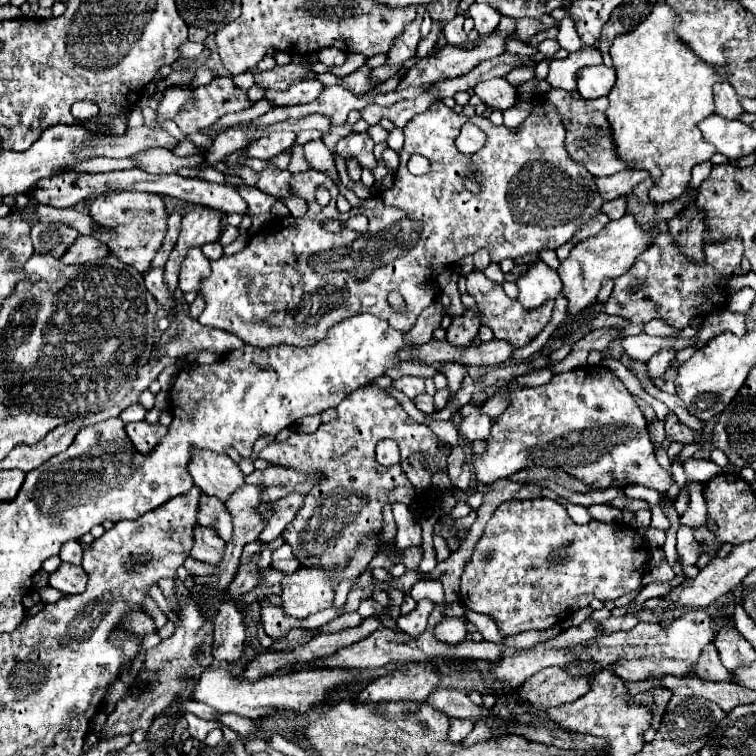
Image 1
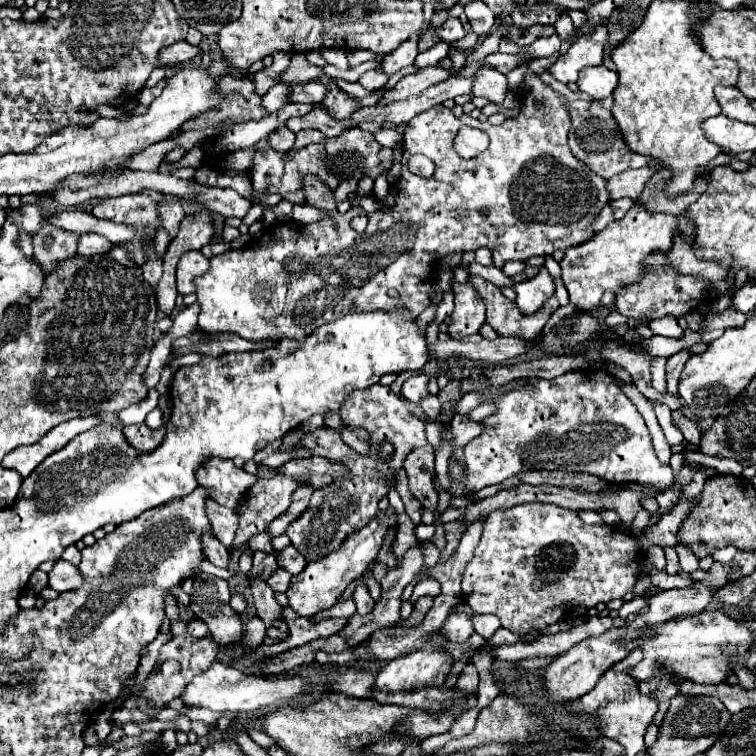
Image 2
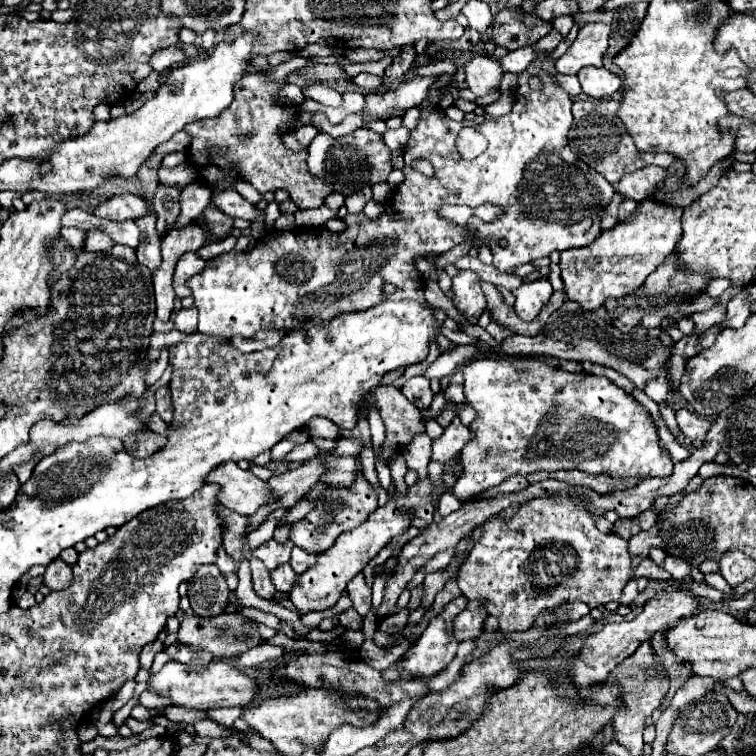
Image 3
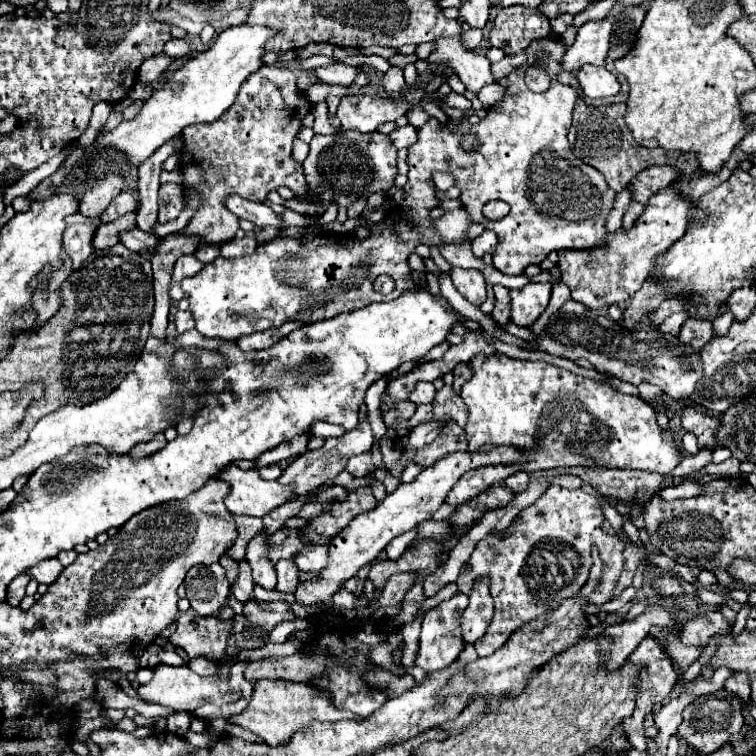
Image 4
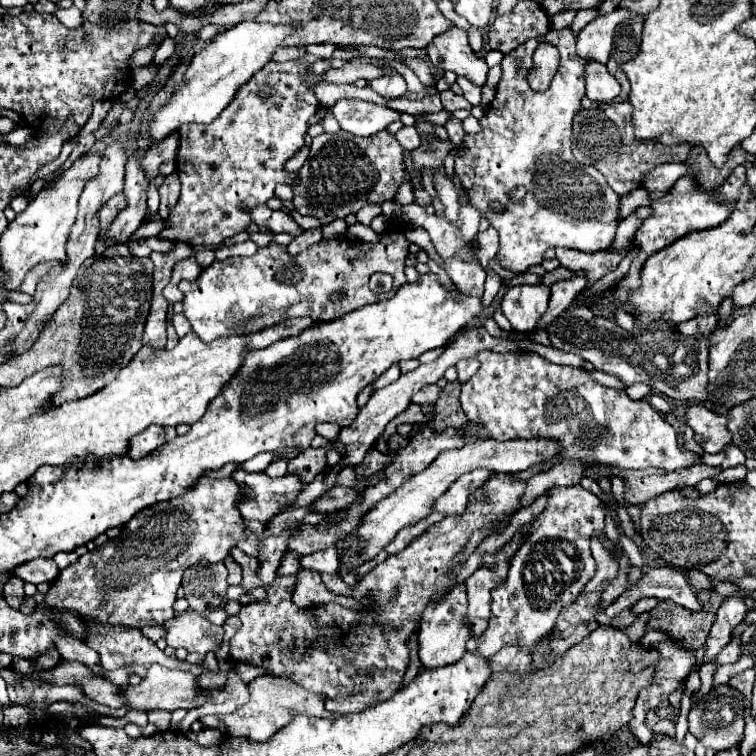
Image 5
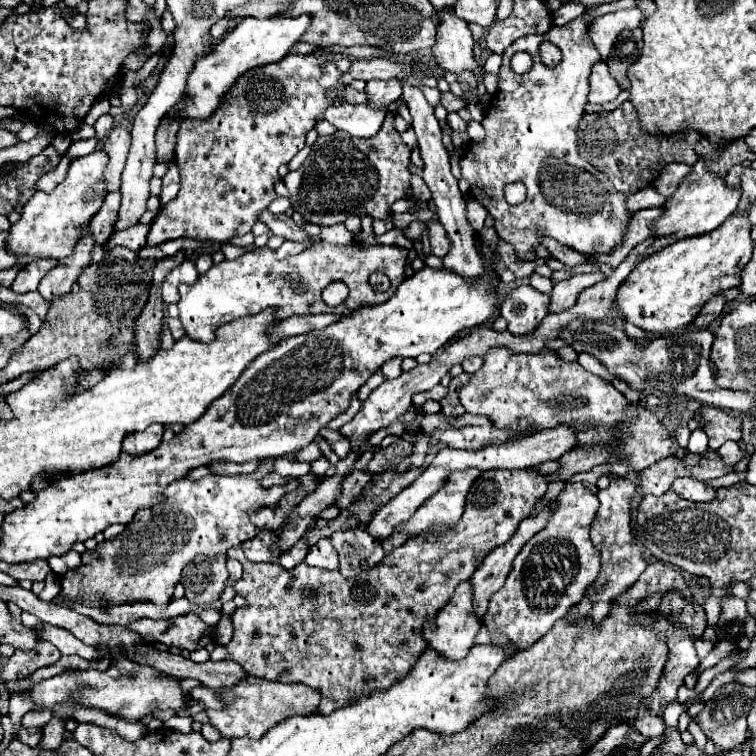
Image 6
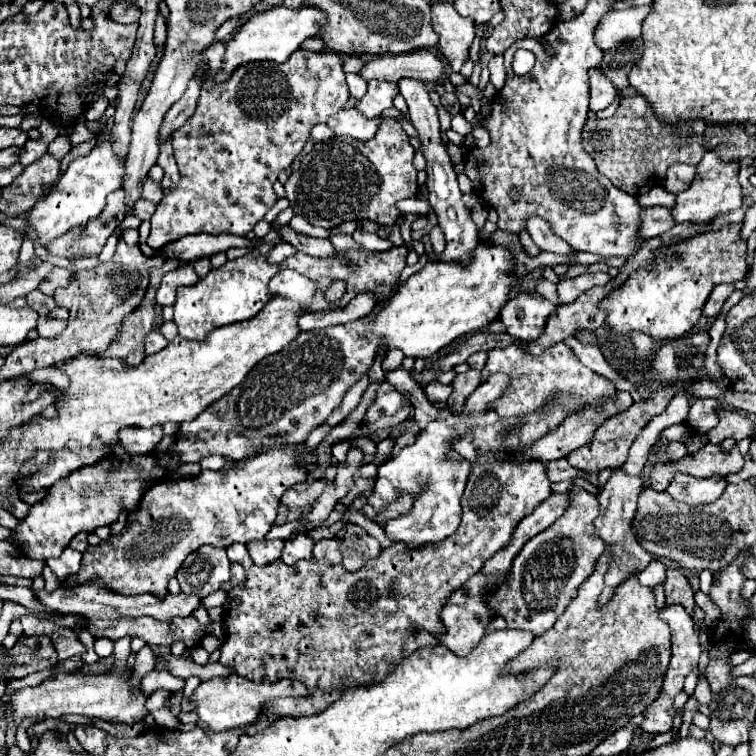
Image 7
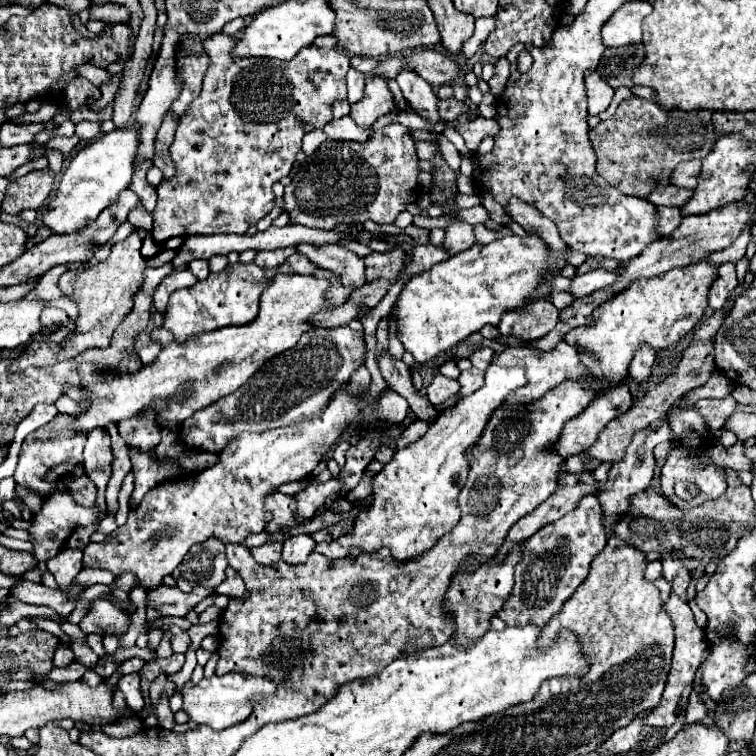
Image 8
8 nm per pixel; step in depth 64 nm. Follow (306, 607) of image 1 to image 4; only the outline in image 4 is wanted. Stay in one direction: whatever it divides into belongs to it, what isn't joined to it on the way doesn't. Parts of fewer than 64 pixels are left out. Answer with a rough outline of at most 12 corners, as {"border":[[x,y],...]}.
{"border":[[512,448],[454,452],[400,484],[330,542],[326,568],[294,592],[326,604],[392,538],[430,520],[464,472]]}

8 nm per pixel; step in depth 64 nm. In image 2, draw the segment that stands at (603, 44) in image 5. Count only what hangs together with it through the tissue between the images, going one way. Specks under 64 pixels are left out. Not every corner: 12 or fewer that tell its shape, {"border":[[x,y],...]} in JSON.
{"border":[[598,26],[580,36],[550,74],[572,84],[586,66],[600,66],[600,42],[608,36]]}

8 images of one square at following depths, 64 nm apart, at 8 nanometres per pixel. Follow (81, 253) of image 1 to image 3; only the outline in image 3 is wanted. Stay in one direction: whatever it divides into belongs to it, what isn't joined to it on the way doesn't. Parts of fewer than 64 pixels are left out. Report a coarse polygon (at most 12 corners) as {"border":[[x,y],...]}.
{"border":[[100,230],[86,232],[86,252],[106,252],[114,242]]}

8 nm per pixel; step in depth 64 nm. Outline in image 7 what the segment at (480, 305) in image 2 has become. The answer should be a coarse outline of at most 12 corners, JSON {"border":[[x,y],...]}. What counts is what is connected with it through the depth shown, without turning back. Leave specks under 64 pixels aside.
{"border":[[420,80],[398,82],[426,158],[426,186],[446,234],[444,262],[468,266],[478,228]]}

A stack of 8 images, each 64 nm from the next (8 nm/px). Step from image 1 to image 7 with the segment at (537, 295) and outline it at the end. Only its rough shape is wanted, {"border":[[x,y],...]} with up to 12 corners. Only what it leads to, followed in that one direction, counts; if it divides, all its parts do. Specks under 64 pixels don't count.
{"border":[[536,292],[510,298],[500,320],[512,338],[540,336],[556,306]]}

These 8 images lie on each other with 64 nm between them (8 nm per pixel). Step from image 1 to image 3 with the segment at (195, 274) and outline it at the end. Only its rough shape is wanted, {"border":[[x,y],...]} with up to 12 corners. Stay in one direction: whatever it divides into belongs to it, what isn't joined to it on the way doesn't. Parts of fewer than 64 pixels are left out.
{"border":[[196,252],[184,254],[174,272],[178,298],[190,296],[188,278],[206,266]]}

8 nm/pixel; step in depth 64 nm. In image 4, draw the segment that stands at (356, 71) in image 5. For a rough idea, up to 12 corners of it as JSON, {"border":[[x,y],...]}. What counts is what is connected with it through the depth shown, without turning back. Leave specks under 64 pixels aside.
{"border":[[334,62],[314,70],[316,78],[326,84],[350,86],[356,68]]}

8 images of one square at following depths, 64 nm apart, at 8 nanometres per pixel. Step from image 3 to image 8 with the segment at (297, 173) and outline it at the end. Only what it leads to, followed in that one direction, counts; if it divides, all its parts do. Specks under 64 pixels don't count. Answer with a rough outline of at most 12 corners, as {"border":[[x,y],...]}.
{"border":[[204,40],[200,96],[158,186],[156,244],[246,234],[350,58],[232,58]]}

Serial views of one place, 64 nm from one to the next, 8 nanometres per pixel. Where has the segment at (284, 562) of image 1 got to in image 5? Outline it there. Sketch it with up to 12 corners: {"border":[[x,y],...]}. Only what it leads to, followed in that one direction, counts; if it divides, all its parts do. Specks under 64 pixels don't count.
{"border":[[336,548],[302,556],[300,566],[328,572],[338,568]]}

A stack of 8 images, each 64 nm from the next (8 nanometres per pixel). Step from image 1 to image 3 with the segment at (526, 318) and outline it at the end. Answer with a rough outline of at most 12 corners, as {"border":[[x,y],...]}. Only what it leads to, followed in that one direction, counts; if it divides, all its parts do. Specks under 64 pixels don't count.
{"border":[[480,282],[492,320],[516,334],[536,336],[566,292],[554,292],[532,322],[516,316],[494,284]]}

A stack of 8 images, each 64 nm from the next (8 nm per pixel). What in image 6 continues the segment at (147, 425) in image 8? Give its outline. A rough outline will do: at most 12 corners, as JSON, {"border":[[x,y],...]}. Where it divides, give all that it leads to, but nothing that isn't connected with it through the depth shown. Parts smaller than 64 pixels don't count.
{"border":[[154,424],[144,432],[124,438],[124,452],[142,456],[162,442],[164,426]]}

